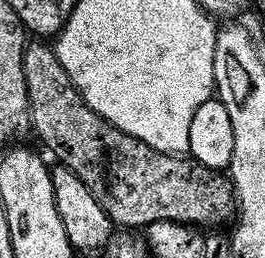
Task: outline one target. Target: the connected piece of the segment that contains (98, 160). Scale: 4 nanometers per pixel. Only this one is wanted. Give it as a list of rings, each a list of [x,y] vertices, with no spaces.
[[[46,43],[38,44],[42,45],[27,44],[23,55],[24,83],[28,91],[33,136],[38,136],[46,144],[45,152],[50,152],[57,164],[71,169],[84,182],[84,187],[88,187],[88,191],[96,195],[100,207],[104,207],[115,226],[145,227],[157,221],[175,221],[181,225],[195,227],[218,227],[221,221],[229,222],[235,216],[234,186],[230,184],[229,176],[223,175],[219,170],[204,167],[189,156],[173,157],[173,152],[148,147],[148,143],[128,135],[111,121],[105,121],[102,116],[92,111],[92,107],[88,107],[88,103],[84,103],[80,91],[76,91],[72,79],[68,79],[68,71],[64,71],[53,48]]]

